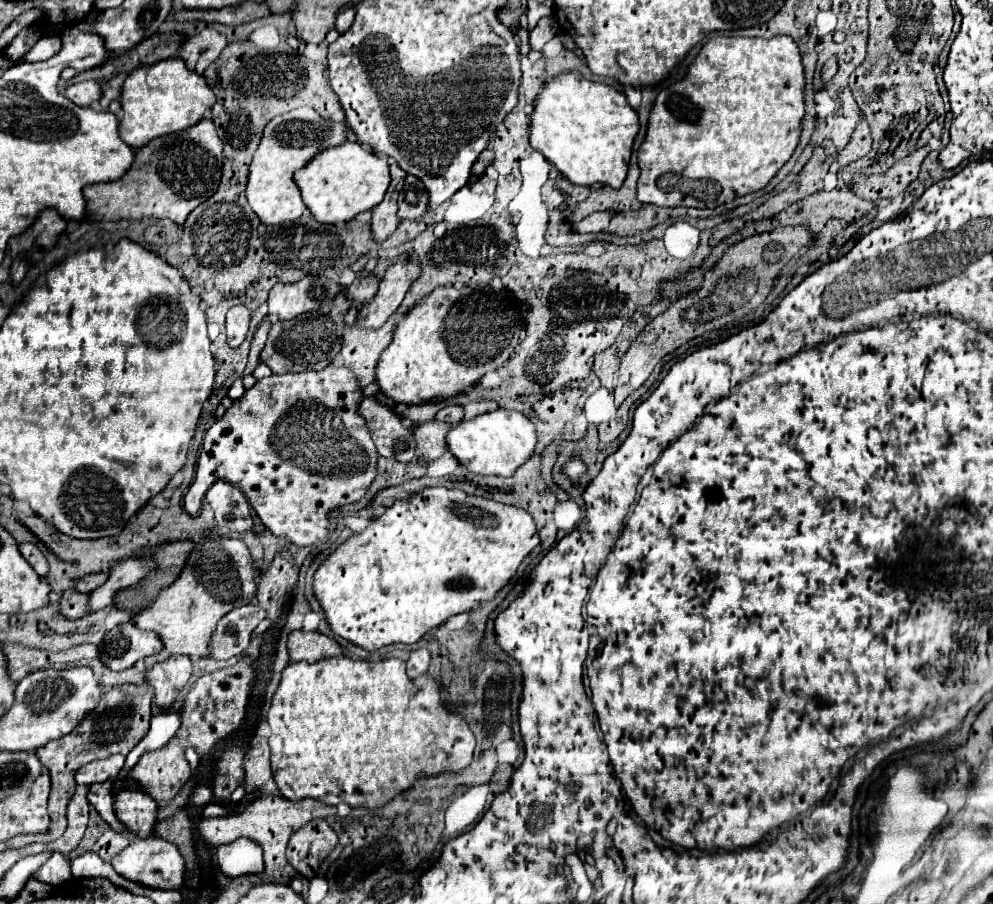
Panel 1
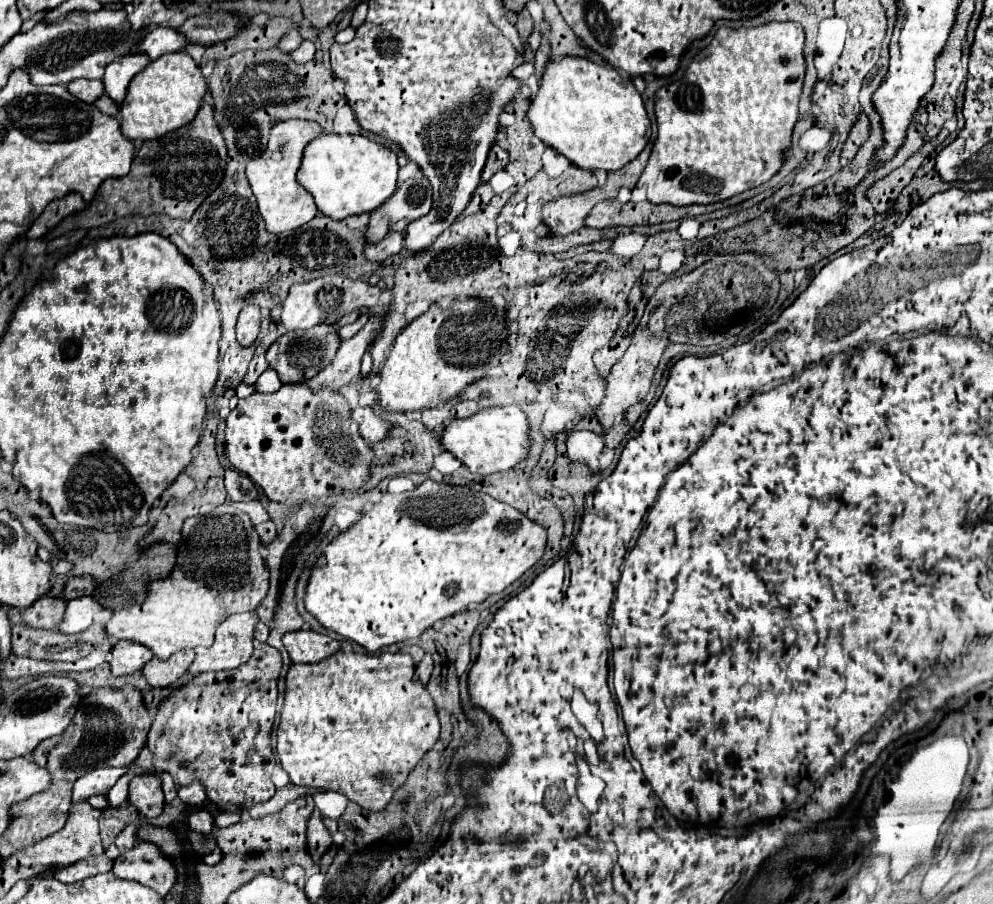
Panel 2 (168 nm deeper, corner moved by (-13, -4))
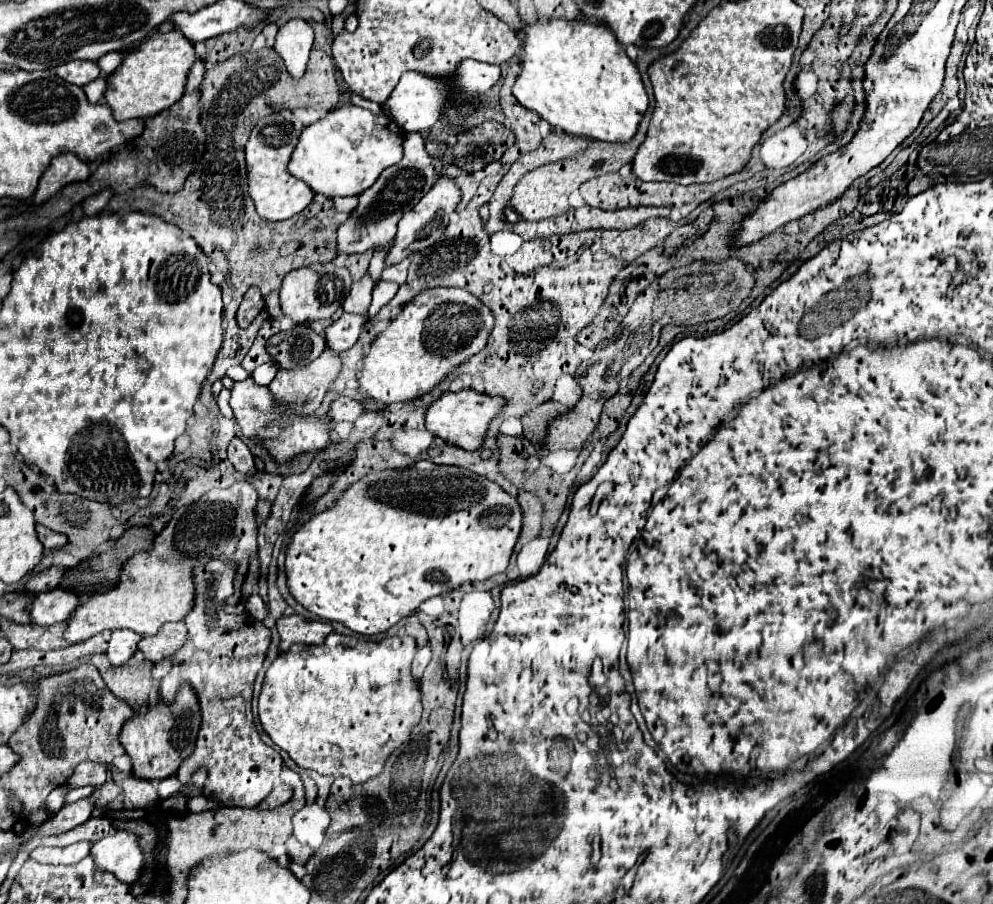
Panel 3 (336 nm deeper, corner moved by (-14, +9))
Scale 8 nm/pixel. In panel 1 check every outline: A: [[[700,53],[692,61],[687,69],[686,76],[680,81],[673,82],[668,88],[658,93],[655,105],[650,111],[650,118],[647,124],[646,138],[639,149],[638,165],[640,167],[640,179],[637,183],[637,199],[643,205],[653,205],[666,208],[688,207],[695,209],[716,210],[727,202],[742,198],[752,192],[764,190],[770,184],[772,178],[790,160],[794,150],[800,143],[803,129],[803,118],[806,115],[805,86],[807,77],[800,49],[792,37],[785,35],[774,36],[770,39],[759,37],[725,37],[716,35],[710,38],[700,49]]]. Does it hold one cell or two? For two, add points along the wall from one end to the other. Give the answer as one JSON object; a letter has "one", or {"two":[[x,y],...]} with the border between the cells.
{"A":"one"}

